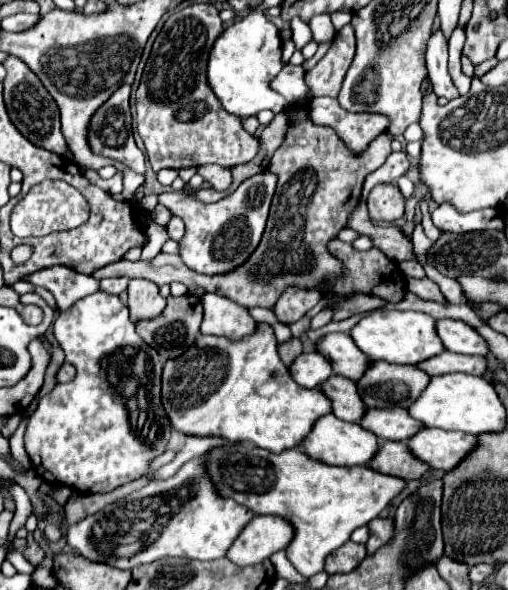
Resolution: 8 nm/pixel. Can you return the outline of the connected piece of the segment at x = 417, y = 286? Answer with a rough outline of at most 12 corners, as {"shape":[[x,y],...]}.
{"shape":[[429,277],[407,279],[411,293],[425,301],[447,303]]}

